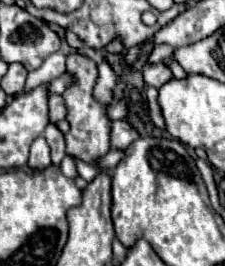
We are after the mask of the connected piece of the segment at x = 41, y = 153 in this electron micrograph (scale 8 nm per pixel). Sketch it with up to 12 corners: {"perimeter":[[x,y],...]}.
{"perimeter":[[44,137],[30,147],[28,165],[42,171],[50,165],[50,147]]}

